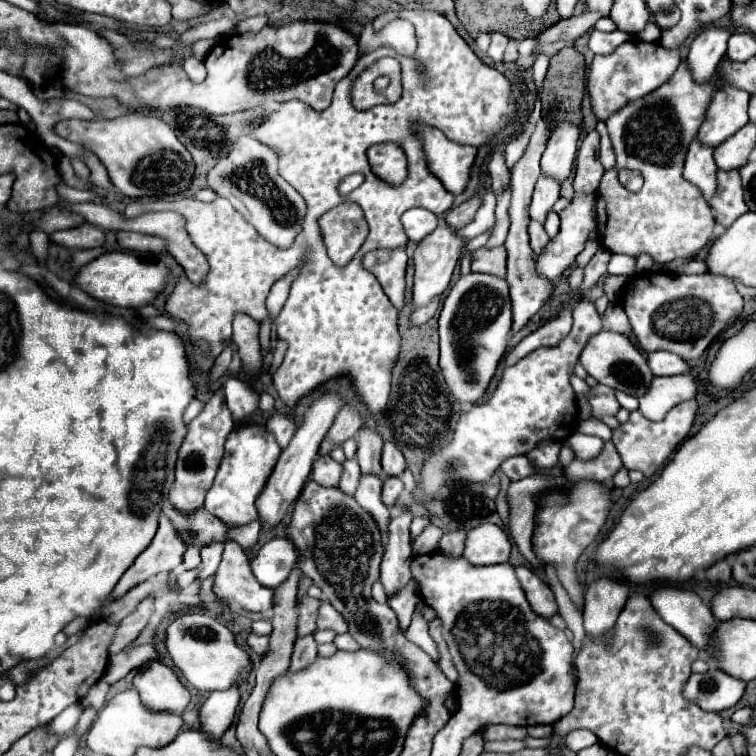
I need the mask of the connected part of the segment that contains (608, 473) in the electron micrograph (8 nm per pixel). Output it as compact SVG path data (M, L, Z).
M605 442L601 454L593 460L587 460L587 462L579 462L579 460L573 460L567 468L565 468L565 478L571 480L571 482L579 482L579 480L597 480L597 482L603 482L603 480L609 480L613 478L613 474L621 468L621 458L615 450L615 446L611 442Z

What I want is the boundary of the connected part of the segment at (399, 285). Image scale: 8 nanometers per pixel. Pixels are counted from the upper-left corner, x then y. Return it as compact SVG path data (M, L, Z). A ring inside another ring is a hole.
M375 250L363 258L363 266L379 280L393 306L397 310L403 310L407 268L405 250Z

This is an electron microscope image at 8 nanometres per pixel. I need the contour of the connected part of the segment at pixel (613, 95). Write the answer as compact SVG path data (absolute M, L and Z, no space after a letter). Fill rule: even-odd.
M629 40L617 46L607 56L595 56L589 68L589 96L593 112L599 120L607 120L609 114L621 110L625 102L639 98L641 94L649 94L657 86L665 84L681 62L677 48L667 48L661 42L643 42L643 40Z

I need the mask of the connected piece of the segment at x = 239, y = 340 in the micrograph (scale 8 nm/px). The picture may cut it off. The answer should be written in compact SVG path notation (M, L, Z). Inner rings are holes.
M235 314L233 318L233 342L239 348L245 378L259 376L263 356L259 352L259 324L251 322L247 314Z

